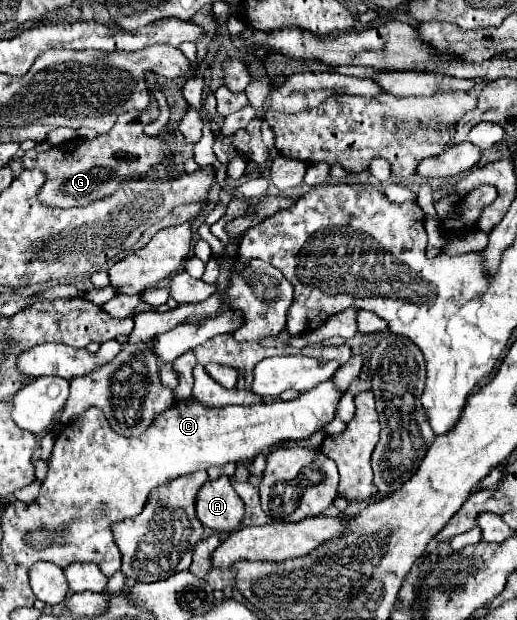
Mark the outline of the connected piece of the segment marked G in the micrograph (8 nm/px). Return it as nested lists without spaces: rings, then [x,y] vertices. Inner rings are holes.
[[[127,111],[117,119],[109,133],[99,135],[93,141],[77,139],[45,153],[27,151],[23,155],[25,169],[41,169],[47,175],[45,189],[41,189],[41,201],[63,209],[89,205],[113,193],[113,189],[117,189],[121,181],[127,181],[127,177],[143,177],[143,173],[147,173],[155,163],[163,163],[167,159],[163,155],[163,147],[171,145],[175,139],[167,133],[147,137],[143,133],[147,123],[151,123],[147,111]]]

